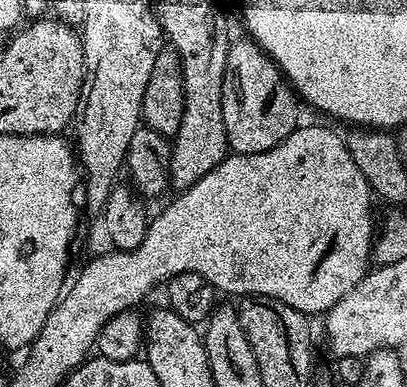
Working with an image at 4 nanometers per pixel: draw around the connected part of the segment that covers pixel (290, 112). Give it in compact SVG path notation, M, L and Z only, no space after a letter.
M249 39L235 40L228 51L222 88L226 144L236 153L259 153L276 147L300 124L299 98L277 63Z

